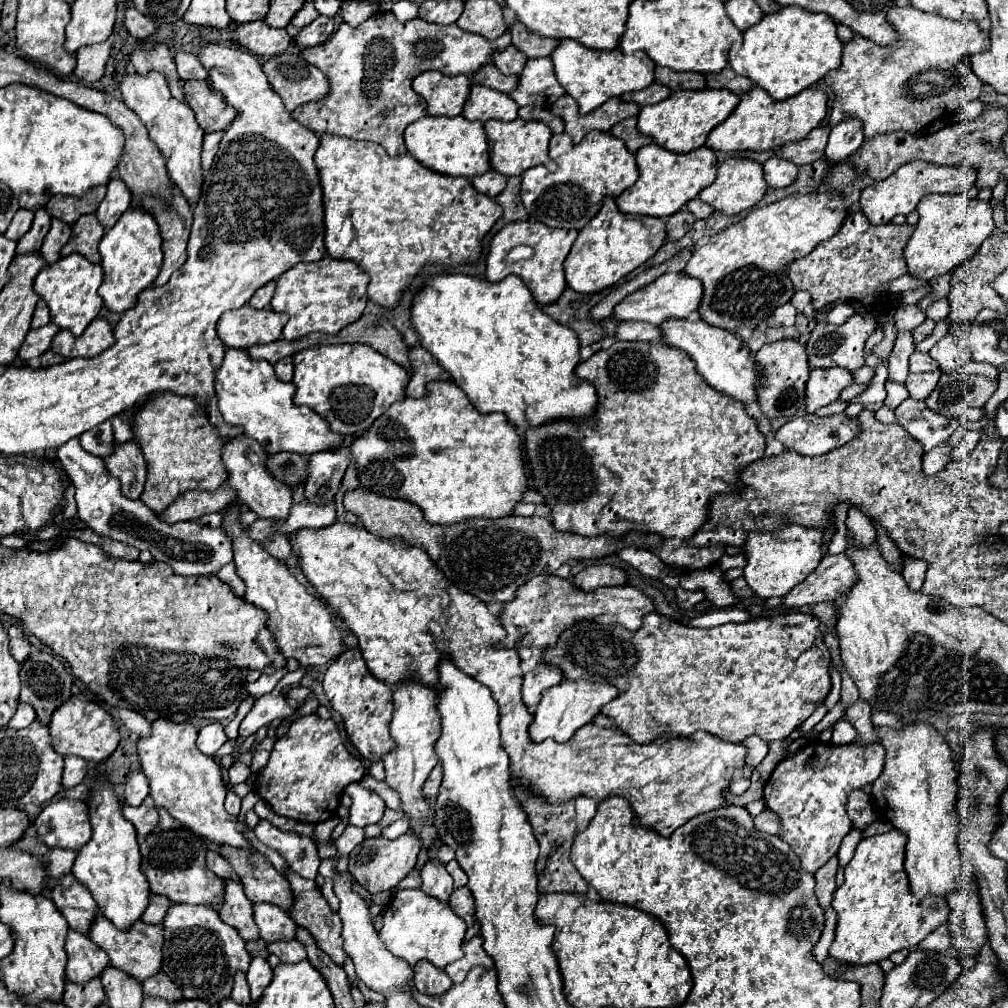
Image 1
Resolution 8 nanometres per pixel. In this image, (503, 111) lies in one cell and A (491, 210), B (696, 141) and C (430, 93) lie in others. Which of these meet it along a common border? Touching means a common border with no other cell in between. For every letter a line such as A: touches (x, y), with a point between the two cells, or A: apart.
A: apart
B: apart
C: touches (466, 99)

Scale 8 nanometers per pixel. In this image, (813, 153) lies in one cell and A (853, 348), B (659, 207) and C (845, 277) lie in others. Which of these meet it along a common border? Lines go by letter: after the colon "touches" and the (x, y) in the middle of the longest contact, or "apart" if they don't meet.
A: apart
B: apart
C: apart

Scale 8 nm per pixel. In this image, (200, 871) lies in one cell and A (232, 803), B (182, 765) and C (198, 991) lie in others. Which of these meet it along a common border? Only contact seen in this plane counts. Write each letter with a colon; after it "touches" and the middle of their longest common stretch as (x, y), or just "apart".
A: apart
B: touches (197, 835)
C: touches (187, 904)

